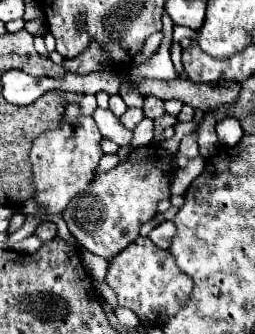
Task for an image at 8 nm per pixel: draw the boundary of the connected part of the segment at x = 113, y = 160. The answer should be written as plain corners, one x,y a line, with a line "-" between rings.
110,153
110,155
104,155
102,159
100,159
100,165
98,165
98,169
96,169
96,173
104,173
104,171
110,171
112,167
116,167
120,163
120,157
118,157
118,153

